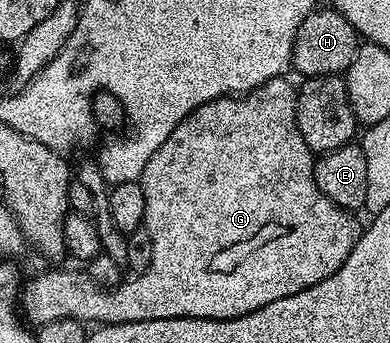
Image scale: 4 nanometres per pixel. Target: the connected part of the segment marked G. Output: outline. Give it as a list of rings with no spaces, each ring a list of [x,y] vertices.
[[[277,76],[254,88],[251,92],[236,96],[221,96],[209,100],[190,111],[187,116],[168,134],[168,142],[148,158],[148,166],[144,166],[140,181],[144,190],[144,227],[152,234],[152,262],[148,270],[137,273],[133,278],[123,279],[115,288],[101,288],[85,270],[78,272],[74,268],[58,268],[55,272],[46,272],[35,280],[25,281],[20,292],[20,312],[31,325],[41,326],[48,322],[56,322],[60,318],[80,320],[90,326],[105,326],[108,324],[127,324],[137,320],[163,320],[164,318],[208,318],[209,320],[231,320],[244,314],[252,314],[268,302],[276,302],[276,298],[284,298],[288,294],[296,294],[308,286],[316,286],[316,282],[324,282],[352,254],[360,235],[360,223],[353,211],[336,206],[332,198],[328,198],[316,186],[314,177],[315,153],[304,142],[296,122],[295,85],[289,84],[286,78]]]

